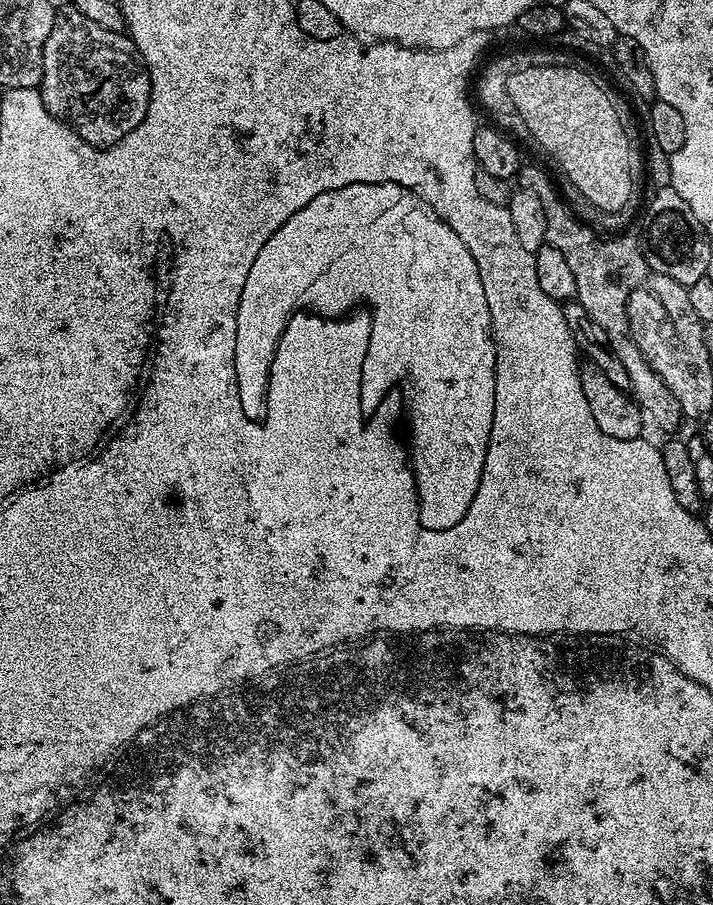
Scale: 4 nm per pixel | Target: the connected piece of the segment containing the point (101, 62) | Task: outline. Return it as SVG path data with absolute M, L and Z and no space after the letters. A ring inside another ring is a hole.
M75 6L61 7L57 11L54 30L50 30L50 38L46 38L44 73L38 89L53 120L67 124L91 148L109 148L126 138L126 134L130 134L130 130L134 130L146 118L151 89L148 68L131 36L123 31L102 30L98 22L90 22L90 18L86 18L86 14L79 12Z

